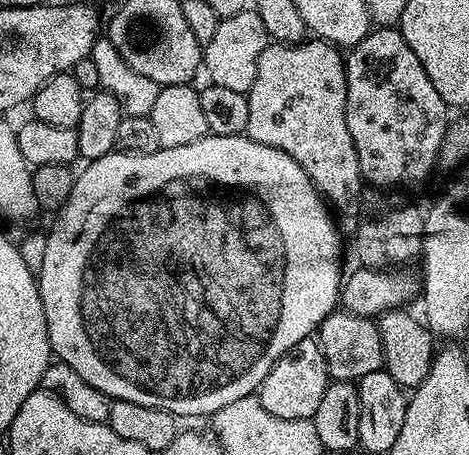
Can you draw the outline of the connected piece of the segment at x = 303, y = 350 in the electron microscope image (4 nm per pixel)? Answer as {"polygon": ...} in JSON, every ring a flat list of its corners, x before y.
{"polygon":[[316,336,305,337,280,357,271,371,267,371,259,396,265,410,271,411,271,415,279,415,279,419,311,419,315,411,319,411,323,391,327,391,330,380,321,344]]}

